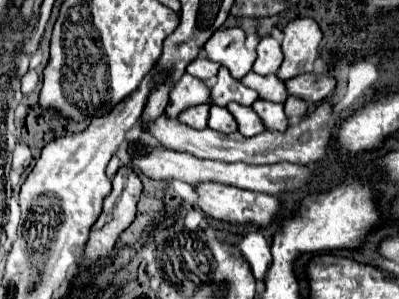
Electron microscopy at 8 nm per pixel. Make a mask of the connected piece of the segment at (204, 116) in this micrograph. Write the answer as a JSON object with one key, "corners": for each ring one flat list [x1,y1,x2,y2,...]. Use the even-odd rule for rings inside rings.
{"corners":[[202,103,202,105,194,105,186,111,182,111,178,115,178,121,194,127,194,129,204,129,206,127,206,121,208,121,208,109,210,105,208,103]]}

